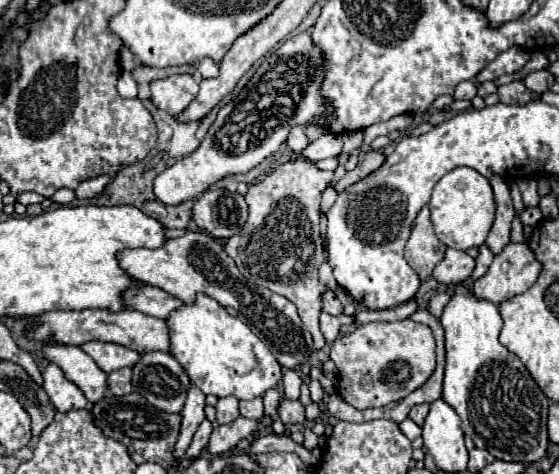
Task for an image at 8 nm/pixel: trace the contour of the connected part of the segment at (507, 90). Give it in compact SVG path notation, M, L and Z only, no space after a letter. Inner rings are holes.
M522 80L500 86L498 96L500 96L500 102L504 104L526 104L532 100L532 92L524 86Z

